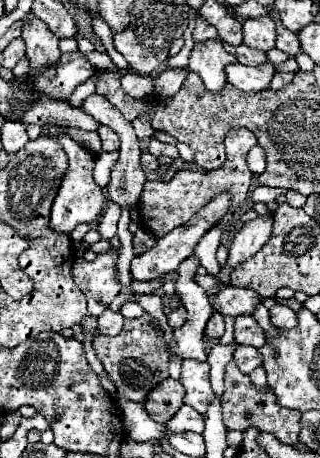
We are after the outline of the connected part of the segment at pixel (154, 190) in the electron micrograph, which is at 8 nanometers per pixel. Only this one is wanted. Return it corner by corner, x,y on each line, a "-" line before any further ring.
237,129
229,133
229,137
225,137
227,161
221,169
217,171
177,171
171,181
147,181
145,191
137,203
141,227
149,231
155,239
161,239
165,233
169,233
177,225
183,225
185,221
189,221
199,209
203,209
211,199
215,199
221,193
231,195
231,207
241,207
247,201
249,185
253,179
253,173
249,171
245,157
255,143
257,139
249,129

